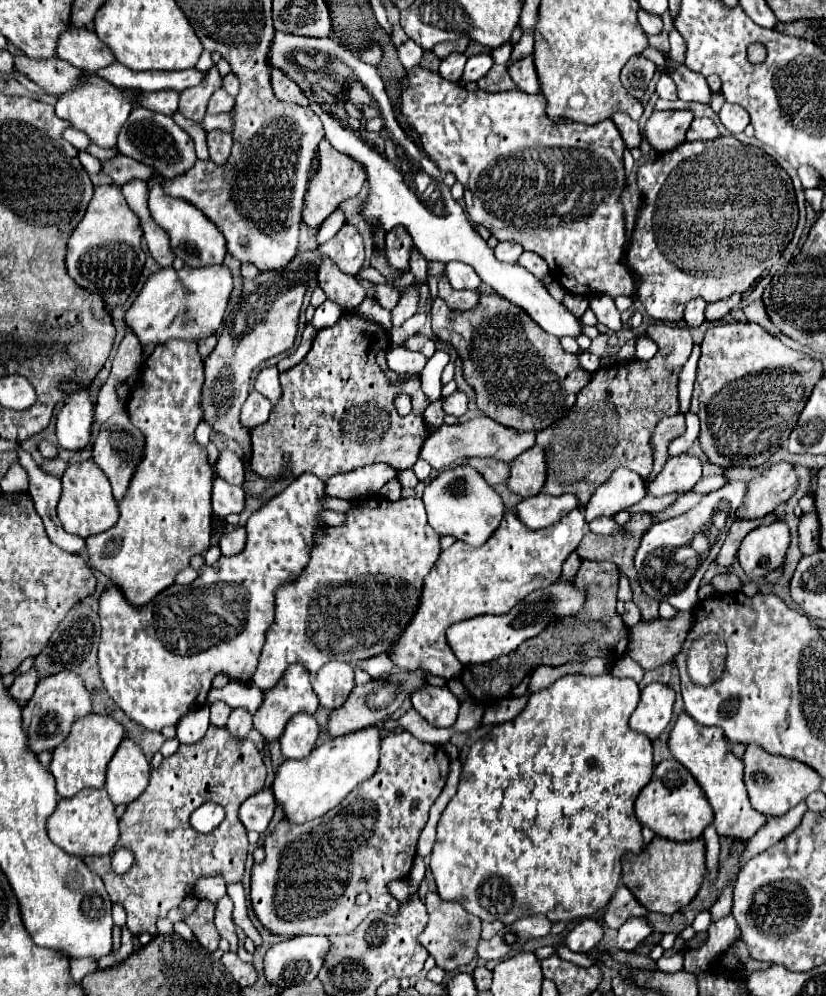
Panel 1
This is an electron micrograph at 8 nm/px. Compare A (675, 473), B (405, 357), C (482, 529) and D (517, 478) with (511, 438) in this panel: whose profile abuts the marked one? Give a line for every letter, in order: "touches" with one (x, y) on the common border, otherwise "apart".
A: apart
B: apart
C: touches (451, 467)
D: touches (521, 453)

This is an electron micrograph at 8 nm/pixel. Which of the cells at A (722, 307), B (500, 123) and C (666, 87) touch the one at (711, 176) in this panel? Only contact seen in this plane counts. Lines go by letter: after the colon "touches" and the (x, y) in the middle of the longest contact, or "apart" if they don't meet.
A: touches (726, 298)
B: touches (631, 271)
C: apart

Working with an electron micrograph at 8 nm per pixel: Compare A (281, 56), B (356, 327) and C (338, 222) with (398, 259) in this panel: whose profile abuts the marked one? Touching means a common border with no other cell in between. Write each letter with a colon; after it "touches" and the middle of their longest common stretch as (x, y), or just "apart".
A: touches (405, 230)
B: apart
C: apart

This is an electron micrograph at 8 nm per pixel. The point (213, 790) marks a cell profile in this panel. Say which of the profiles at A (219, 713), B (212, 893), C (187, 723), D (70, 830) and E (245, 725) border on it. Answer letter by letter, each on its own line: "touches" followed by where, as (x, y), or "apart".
A: touches (217, 726)
B: touches (210, 875)
C: touches (199, 739)
D: touches (118, 834)
E: touches (232, 736)

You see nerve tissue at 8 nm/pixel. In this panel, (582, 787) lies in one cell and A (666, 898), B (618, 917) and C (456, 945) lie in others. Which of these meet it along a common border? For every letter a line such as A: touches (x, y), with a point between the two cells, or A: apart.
A: touches (621, 867)
B: touches (613, 895)
C: touches (461, 904)

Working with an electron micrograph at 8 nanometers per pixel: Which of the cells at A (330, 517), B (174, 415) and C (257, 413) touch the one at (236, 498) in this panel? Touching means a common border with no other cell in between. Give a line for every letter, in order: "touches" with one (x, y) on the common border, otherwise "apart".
A: apart
B: touches (211, 497)
C: apart

